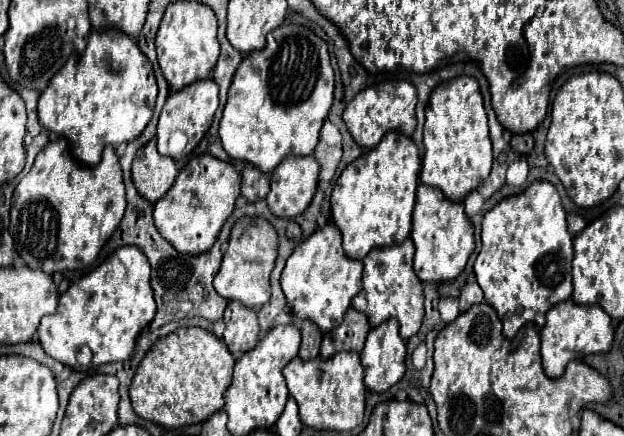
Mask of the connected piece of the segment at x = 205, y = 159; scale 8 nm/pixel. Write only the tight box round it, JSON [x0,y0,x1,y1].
[154,153,240,253]

